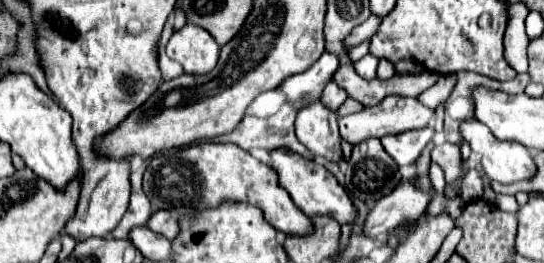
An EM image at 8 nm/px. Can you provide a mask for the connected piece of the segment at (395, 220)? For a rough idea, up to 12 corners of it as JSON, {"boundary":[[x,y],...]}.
{"boundary":[[431,163],[429,191],[417,175],[401,179],[379,199],[365,233],[383,237],[415,219],[445,187],[443,171]]}

